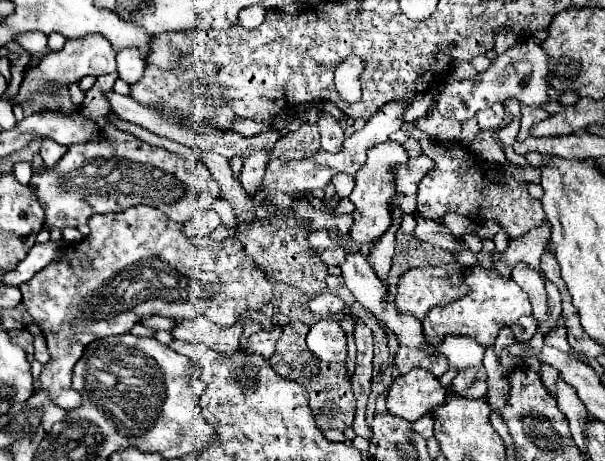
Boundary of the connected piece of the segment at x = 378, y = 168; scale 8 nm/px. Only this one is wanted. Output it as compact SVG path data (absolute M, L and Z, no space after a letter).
M386 142L386 146L372 146L372 150L368 150L368 160L356 174L356 188L348 196L356 208L352 212L354 224L350 228L350 238L354 242L372 246L376 242L376 238L380 238L388 230L388 226L392 222L392 214L388 212L388 202L394 196L394 178L390 174L390 168L394 164L406 162L406 160L408 160L408 154L396 142Z

